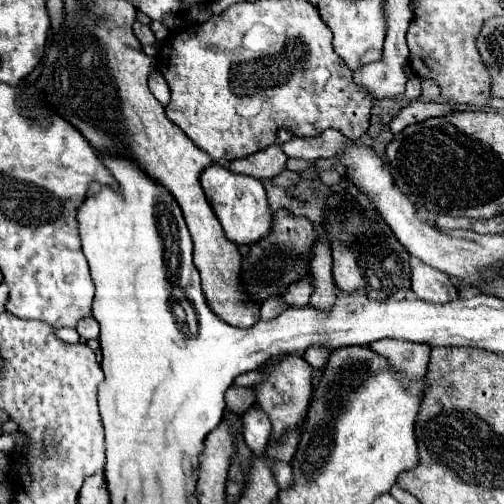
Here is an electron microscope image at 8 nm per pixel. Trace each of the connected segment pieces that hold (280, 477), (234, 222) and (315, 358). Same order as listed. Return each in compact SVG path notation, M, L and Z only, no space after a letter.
M278 461L272 467L272 473L274 473L274 479L276 479L276 483L278 483L280 489L286 489L288 485L292 485L292 465Z
M214 163L202 171L200 185L230 241L234 241L238 245L242 245L242 243L248 245L248 243L254 243L256 239L260 239L260 235L268 235L268 227L272 223L272 211L266 201L266 191L258 179L252 179L250 175L234 173L226 167Z
M312 347L312 351L304 353L304 357L308 357L312 367L316 367L316 369L324 369L328 355L330 355L330 351L320 351L320 347Z

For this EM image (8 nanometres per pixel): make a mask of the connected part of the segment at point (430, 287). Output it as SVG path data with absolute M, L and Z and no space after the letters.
M412 259L412 291L418 299L446 303L458 299L454 281L440 269L434 269L418 259Z

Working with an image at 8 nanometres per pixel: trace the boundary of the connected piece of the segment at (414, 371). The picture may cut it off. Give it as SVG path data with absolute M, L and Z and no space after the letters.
M380 339L372 343L372 349L388 357L392 367L396 367L406 377L420 379L428 369L430 347L424 347L422 343L408 343L400 339Z

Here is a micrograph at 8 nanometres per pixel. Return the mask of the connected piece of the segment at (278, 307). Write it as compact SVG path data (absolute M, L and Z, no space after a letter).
M279 301L263 304L262 307L260 307L260 318L267 320L272 319L289 307L288 304Z

